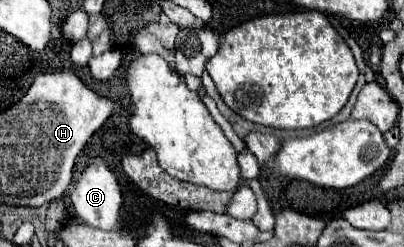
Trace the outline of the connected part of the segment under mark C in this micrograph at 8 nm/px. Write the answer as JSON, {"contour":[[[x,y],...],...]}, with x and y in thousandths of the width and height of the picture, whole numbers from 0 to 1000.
{"contour":[[[233,636],[223,652],[223,668],[208,684],[208,700],[198,709],[183,773],[173,781],[173,814],[183,854],[193,862],[193,879],[243,927],[267,927],[282,935],[297,919],[297,838],[302,838],[302,765],[297,741],[287,725],[287,709],[272,692],[272,676],[262,668],[262,652],[252,636]]]}

